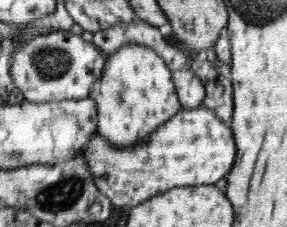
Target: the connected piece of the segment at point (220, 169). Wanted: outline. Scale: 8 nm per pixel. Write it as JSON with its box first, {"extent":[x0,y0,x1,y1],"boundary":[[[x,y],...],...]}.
{"extent":[76,105,237,209],"boundary":[[[203,105],[194,109],[182,107],[178,117],[166,121],[158,133],[137,145],[119,149],[96,131],[76,157],[89,166],[93,181],[114,206],[132,209],[172,187],[210,185],[227,177],[236,161],[237,145],[230,127],[224,123],[214,110]]]}

